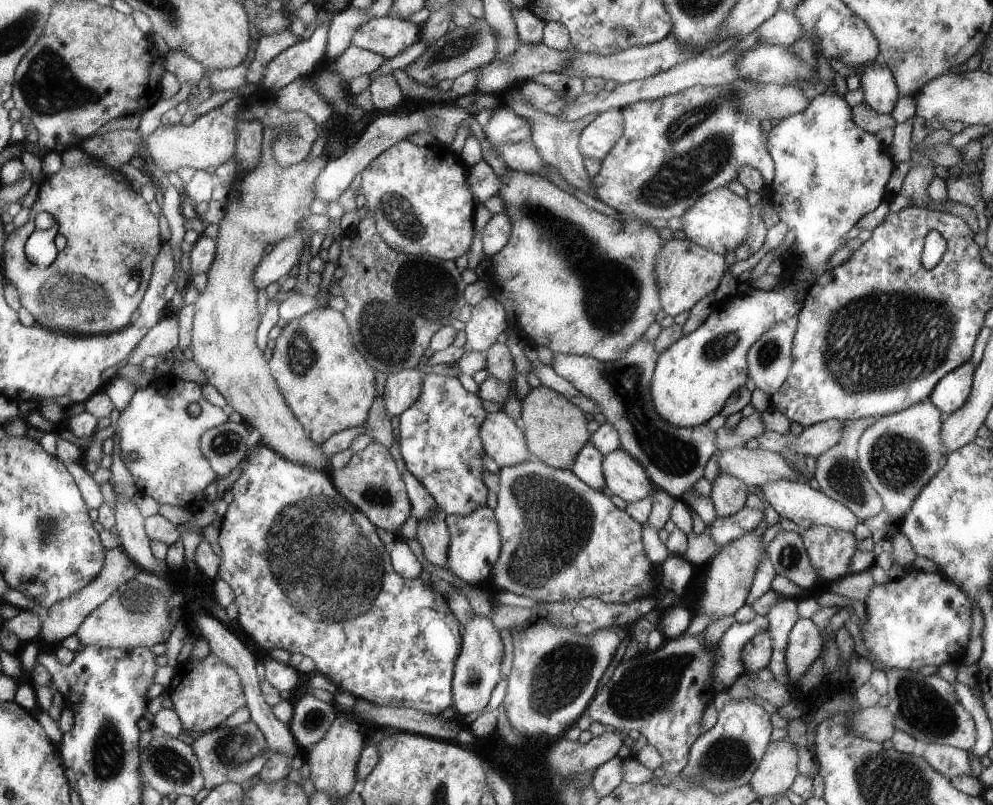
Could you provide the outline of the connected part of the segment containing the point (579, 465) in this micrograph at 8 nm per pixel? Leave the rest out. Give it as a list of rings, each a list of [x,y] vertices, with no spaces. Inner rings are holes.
[[[590,442],[584,446],[570,468],[594,490],[603,492],[606,483],[603,475],[603,454]]]

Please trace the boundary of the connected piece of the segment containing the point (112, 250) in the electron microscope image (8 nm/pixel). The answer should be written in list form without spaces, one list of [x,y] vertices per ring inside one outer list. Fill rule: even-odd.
[[[93,164],[81,165],[78,168],[69,168],[68,166],[63,166],[62,169],[58,170],[56,174],[53,175],[45,175],[42,179],[42,182],[39,184],[40,191],[38,192],[38,198],[35,201],[34,206],[31,208],[31,214],[29,221],[18,228],[15,228],[12,234],[6,235],[2,255],[2,274],[5,277],[5,283],[11,283],[16,287],[17,292],[19,293],[21,306],[26,307],[36,318],[38,324],[46,327],[47,329],[52,329],[54,331],[64,332],[70,335],[82,335],[82,336],[90,336],[90,335],[107,335],[112,333],[118,333],[119,330],[126,329],[128,324],[130,324],[130,318],[132,318],[132,314],[134,314],[134,310],[139,308],[138,304],[142,304],[140,300],[143,300],[142,296],[146,296],[146,286],[150,284],[151,274],[154,272],[154,260],[156,256],[159,254],[160,246],[162,246],[162,240],[160,240],[160,232],[158,232],[158,217],[154,216],[152,212],[150,212],[150,208],[146,206],[146,202],[142,200],[142,196],[140,194],[136,194],[132,188],[130,188],[130,184],[126,182],[126,178],[124,178],[124,174],[119,169],[113,169],[112,167],[103,166],[95,166]],[[40,212],[50,212],[53,218],[56,220],[59,226],[59,233],[66,238],[68,244],[66,244],[66,248],[58,254],[56,260],[48,267],[41,268],[37,265],[33,265],[26,256],[25,253],[25,244],[28,240],[28,237],[34,232],[34,218]],[[132,272],[138,272],[140,276],[139,288],[135,294],[126,295],[124,293],[124,289],[118,286],[118,278],[122,276],[122,274],[131,274]]]

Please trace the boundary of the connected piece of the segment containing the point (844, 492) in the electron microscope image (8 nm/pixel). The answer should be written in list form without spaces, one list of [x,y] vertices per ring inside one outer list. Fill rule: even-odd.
[[[861,414],[856,419],[845,420],[841,439],[832,448],[826,449],[826,452],[815,458],[816,466],[813,477],[818,481],[820,491],[831,499],[847,506],[859,518],[860,522],[875,517],[883,507],[880,495],[874,490],[858,464],[857,453],[859,438],[864,430],[876,421],[874,417],[866,418]]]

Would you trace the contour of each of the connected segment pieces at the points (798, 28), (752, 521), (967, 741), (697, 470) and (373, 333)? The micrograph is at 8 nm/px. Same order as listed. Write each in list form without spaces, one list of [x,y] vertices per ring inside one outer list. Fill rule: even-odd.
[[[778,10],[755,30],[761,45],[793,45],[803,33],[803,26],[794,12]]]
[[[761,508],[740,509],[733,515],[716,517],[706,528],[706,532],[716,544],[726,546],[729,542],[744,536],[748,531],[756,530],[765,515]]]
[[[885,669],[889,680],[887,694],[890,703],[886,707],[894,715],[896,728],[914,735],[923,743],[950,745],[963,751],[971,751],[977,741],[977,730],[972,715],[962,706],[955,693],[953,684],[939,675],[923,676],[919,672],[908,669]]]
[[[638,339],[618,362],[600,362],[584,355],[553,353],[549,365],[582,394],[601,406],[601,413],[619,432],[621,448],[644,466],[657,488],[680,499],[686,489],[704,477],[704,467],[717,449],[717,434],[708,423],[680,428],[656,414],[651,395],[651,378],[658,357],[654,341]]]
[[[368,215],[365,219],[362,219],[358,225],[347,228],[343,231],[341,243],[341,253],[339,255],[340,265],[346,274],[339,280],[339,287],[342,292],[344,292],[343,299],[347,302],[347,308],[342,310],[343,314],[346,316],[347,322],[351,325],[352,338],[354,339],[355,346],[364,354],[365,358],[369,363],[371,363],[374,370],[380,370],[387,374],[399,373],[403,370],[416,369],[416,366],[420,364],[420,358],[424,356],[426,348],[430,348],[430,340],[432,336],[444,328],[444,326],[450,326],[454,320],[459,318],[462,307],[466,304],[464,302],[464,283],[462,278],[460,278],[460,272],[458,272],[458,267],[455,262],[444,261],[442,259],[437,259],[428,255],[416,256],[407,255],[403,252],[394,250],[391,246],[388,246],[387,242],[384,242],[382,235],[379,233],[377,222],[375,219]]]

